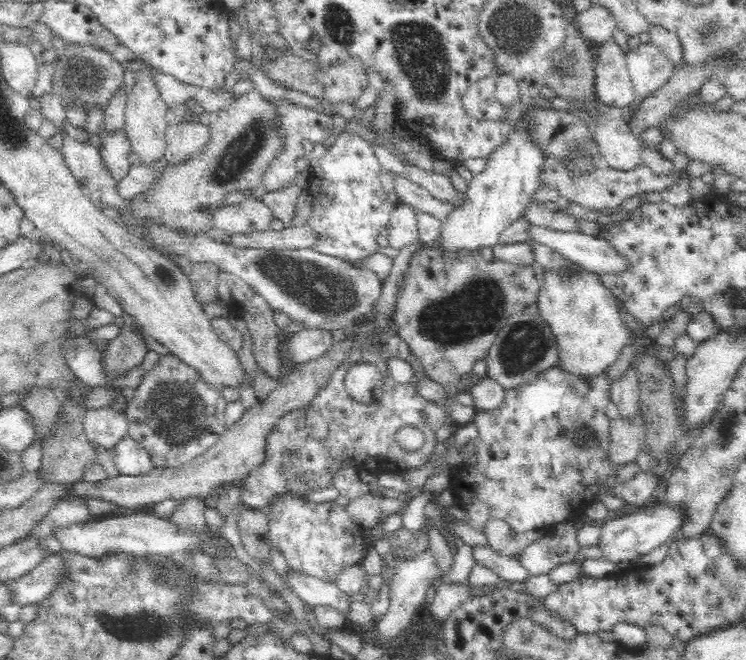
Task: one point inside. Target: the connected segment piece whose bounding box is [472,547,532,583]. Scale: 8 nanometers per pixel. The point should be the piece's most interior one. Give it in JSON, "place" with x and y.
{"place":[509,567]}

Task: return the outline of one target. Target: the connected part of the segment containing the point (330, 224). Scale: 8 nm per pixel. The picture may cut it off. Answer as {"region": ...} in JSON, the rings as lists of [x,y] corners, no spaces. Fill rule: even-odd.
{"region":[[[346,130],[337,135],[334,144],[314,161],[303,181],[303,190],[312,196],[312,214],[302,228],[315,235],[310,243],[312,250],[342,258],[352,265],[360,265],[362,260],[380,253],[382,248],[376,240],[385,234],[393,208],[380,184],[383,172],[368,139]]]}

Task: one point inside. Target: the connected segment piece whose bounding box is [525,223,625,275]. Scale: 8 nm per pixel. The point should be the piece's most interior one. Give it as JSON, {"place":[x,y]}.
{"place":[593,256]}

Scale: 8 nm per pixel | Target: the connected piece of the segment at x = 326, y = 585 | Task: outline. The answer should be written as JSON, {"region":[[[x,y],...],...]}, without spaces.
{"region":[[[288,574],[286,584],[294,590],[305,605],[324,605],[338,611],[344,620],[350,616],[350,604],[353,596],[342,592],[336,583],[324,582],[308,575]]]}

